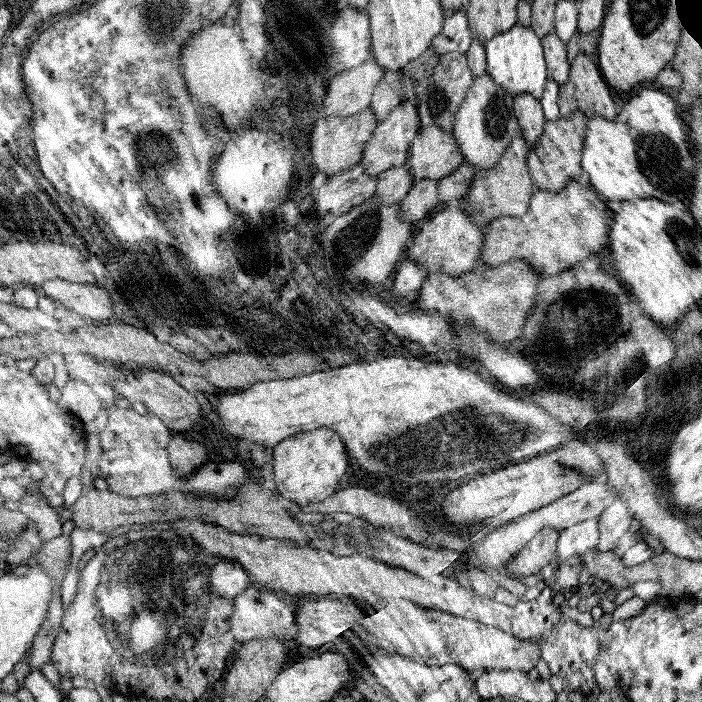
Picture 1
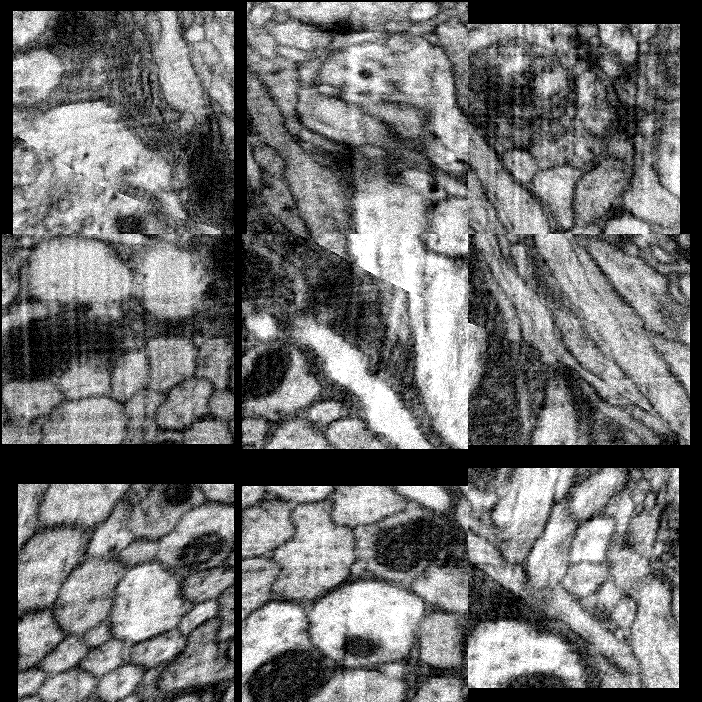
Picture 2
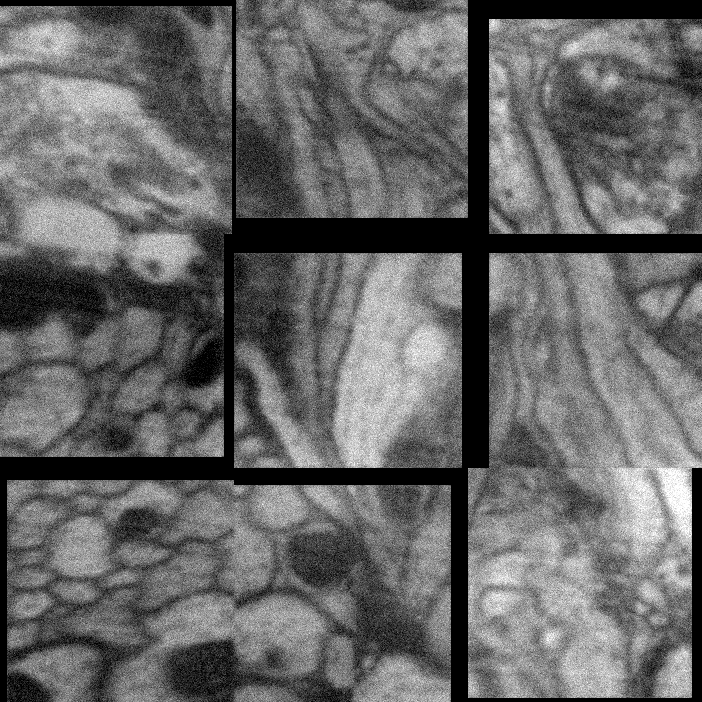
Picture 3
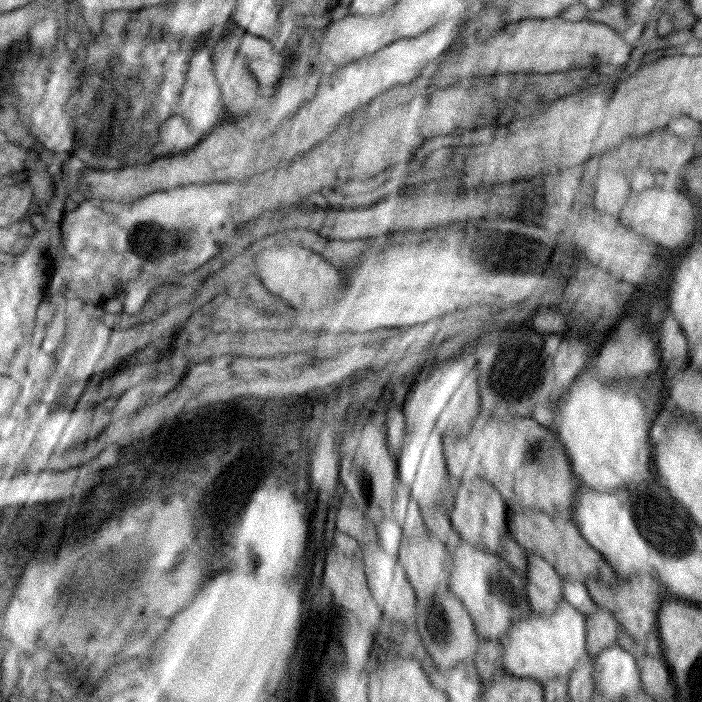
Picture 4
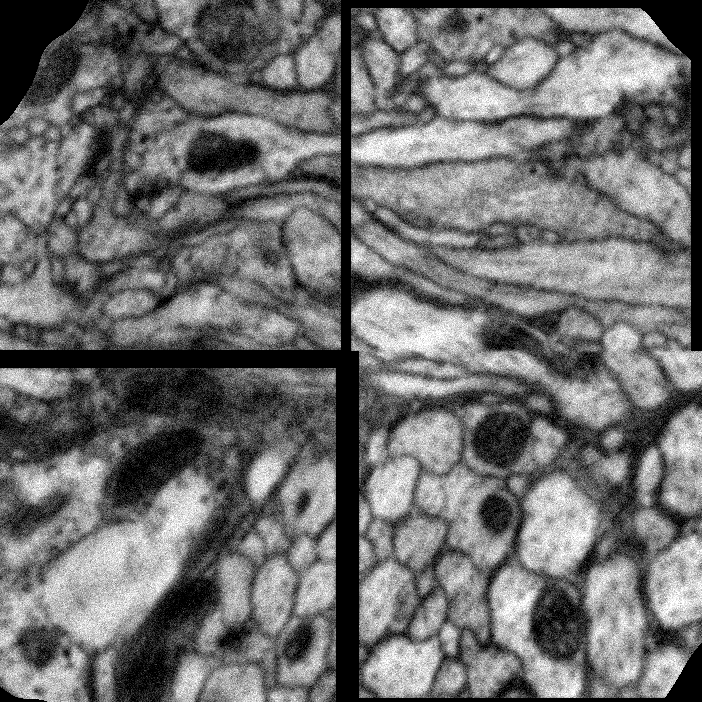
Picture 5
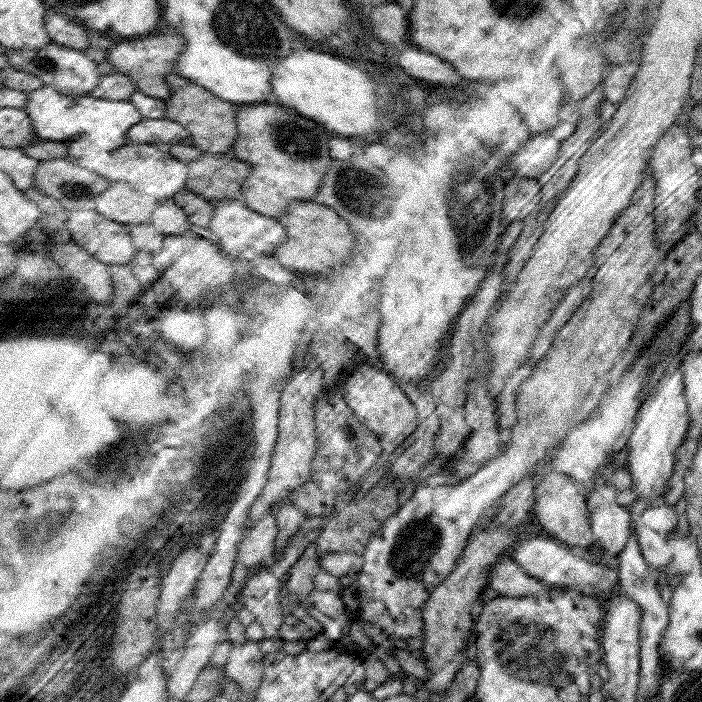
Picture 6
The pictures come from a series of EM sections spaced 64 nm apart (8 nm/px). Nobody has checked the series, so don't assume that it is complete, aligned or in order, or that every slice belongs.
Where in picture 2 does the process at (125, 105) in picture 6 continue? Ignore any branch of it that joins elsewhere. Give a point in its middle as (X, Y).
(148, 603)

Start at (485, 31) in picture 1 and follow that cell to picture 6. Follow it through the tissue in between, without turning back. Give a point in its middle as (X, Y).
(7, 127)

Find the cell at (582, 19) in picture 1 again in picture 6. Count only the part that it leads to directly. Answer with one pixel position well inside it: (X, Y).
(67, 31)

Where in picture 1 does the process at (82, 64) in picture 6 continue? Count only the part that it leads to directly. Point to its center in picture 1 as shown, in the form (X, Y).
(566, 20)

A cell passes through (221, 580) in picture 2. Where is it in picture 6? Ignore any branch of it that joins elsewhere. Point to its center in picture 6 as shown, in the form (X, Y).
(162, 131)

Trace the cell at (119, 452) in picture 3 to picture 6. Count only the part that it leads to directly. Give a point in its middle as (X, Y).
(75, 185)

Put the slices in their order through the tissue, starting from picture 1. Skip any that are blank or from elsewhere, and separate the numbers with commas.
1, 2, 3, 4, 5, 6

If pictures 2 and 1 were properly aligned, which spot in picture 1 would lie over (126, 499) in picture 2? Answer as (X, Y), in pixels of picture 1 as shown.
(433, 43)

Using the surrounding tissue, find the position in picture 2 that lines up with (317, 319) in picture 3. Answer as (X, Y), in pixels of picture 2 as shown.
(362, 280)

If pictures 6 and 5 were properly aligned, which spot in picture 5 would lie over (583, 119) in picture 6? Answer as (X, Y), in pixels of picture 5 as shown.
(672, 332)

